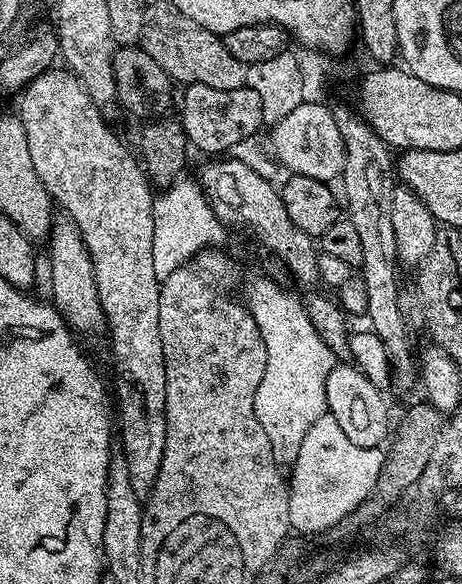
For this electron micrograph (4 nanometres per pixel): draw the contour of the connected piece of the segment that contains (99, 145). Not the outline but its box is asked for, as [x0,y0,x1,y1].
[17,67,167,499]

